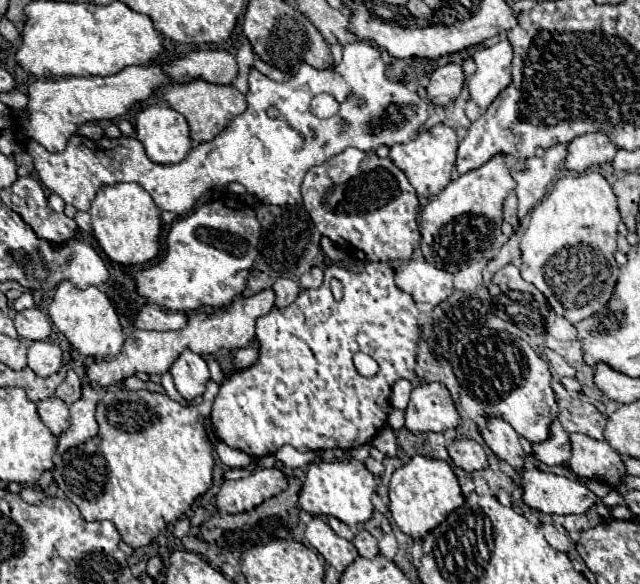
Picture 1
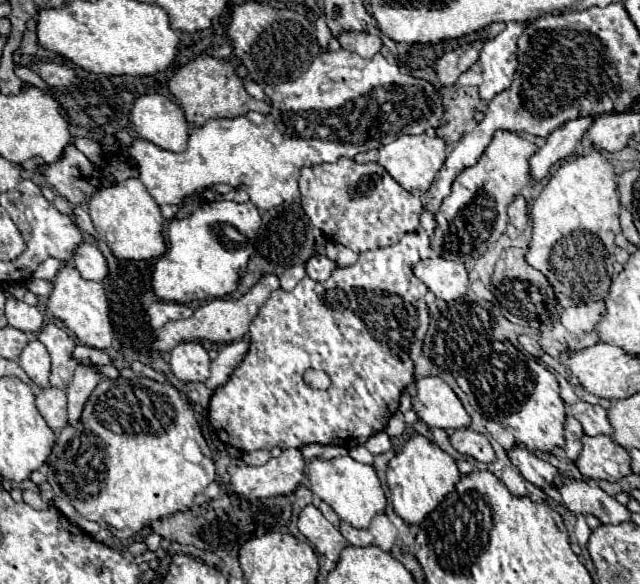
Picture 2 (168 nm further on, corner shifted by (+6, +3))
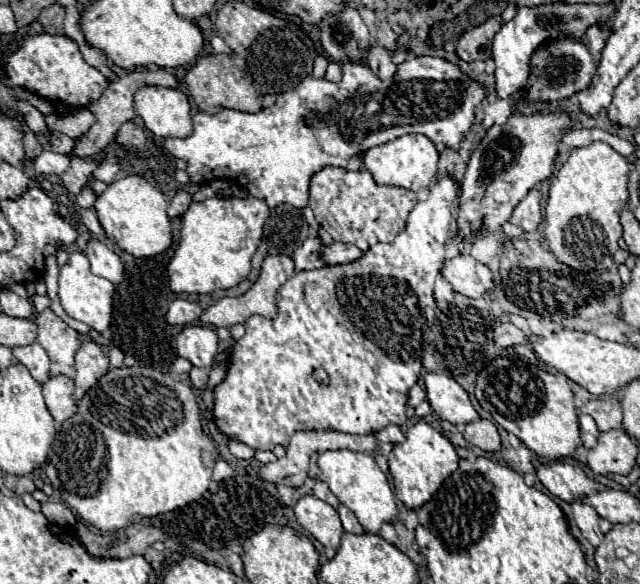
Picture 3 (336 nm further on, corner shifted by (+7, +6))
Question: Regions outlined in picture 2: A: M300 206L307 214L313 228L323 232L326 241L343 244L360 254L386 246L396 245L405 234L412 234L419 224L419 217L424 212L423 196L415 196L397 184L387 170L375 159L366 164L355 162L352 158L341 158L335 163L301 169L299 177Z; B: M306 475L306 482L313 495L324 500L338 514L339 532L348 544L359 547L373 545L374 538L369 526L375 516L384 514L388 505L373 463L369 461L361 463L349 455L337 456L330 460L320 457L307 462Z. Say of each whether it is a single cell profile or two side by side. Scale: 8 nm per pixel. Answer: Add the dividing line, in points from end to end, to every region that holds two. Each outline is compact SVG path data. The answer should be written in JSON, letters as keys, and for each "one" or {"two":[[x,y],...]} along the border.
{"A":"one","B":{"two":[[340,520],[343,519],[354,527],[368,529]]}}

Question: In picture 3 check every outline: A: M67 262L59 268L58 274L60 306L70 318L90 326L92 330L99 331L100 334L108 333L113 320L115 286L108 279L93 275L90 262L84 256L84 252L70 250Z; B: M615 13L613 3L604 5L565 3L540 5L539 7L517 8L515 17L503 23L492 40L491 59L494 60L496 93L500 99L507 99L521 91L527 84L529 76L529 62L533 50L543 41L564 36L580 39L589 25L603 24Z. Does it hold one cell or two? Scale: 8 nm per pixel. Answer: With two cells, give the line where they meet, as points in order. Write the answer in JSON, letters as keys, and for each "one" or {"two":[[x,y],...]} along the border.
{"A":"one","B":"one"}

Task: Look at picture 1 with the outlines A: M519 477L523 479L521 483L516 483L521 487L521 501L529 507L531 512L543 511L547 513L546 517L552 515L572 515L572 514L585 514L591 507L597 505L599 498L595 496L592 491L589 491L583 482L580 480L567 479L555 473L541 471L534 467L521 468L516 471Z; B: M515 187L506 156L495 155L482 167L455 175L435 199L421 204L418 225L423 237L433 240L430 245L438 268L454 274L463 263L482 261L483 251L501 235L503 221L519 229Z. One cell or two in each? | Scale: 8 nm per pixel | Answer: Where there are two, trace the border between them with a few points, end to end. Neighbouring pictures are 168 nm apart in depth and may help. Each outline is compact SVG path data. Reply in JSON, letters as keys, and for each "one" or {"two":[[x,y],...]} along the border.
{"A":"one","B":{"two":[[513,192],[511,191],[502,203],[501,212],[504,220]]}}

